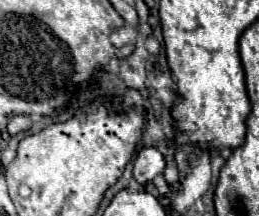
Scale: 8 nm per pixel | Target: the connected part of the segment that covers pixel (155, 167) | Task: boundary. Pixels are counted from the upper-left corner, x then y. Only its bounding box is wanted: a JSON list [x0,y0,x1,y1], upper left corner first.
[133,147,165,185]

